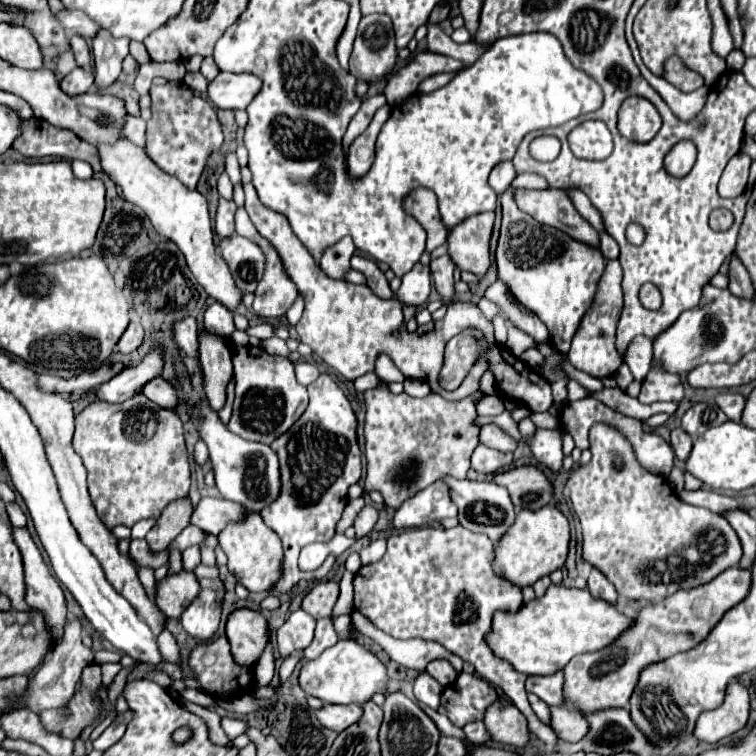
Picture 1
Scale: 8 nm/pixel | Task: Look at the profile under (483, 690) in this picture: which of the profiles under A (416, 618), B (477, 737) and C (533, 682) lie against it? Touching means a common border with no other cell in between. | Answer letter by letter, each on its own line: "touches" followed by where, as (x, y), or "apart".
A: touches (485, 679)
B: touches (472, 722)
C: apart

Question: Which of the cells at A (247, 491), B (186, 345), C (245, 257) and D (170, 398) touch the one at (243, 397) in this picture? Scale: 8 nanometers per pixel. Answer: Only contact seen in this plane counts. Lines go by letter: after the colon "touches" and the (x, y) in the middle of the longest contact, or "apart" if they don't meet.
A: touches (244, 438)
B: apart
C: apart
D: apart

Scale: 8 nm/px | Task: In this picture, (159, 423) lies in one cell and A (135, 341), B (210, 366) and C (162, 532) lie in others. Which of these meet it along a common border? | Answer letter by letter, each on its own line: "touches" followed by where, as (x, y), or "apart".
A: apart
B: apart
C: touches (168, 503)

